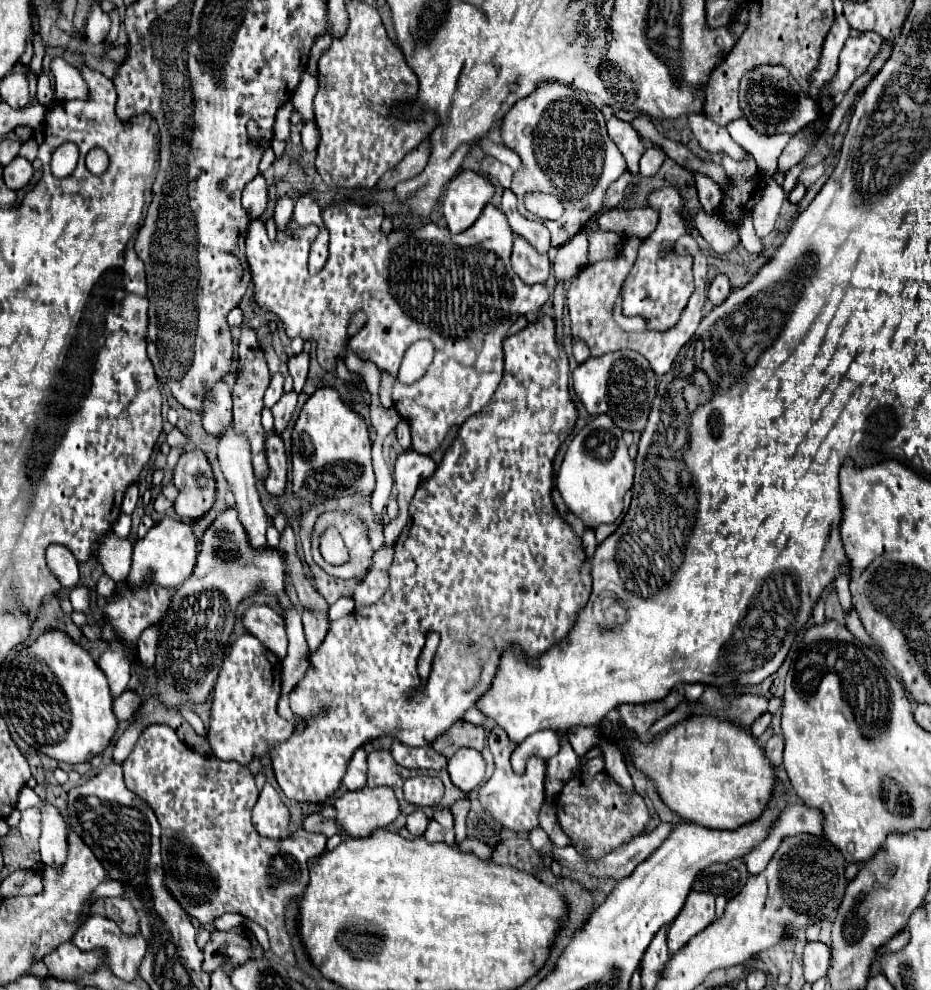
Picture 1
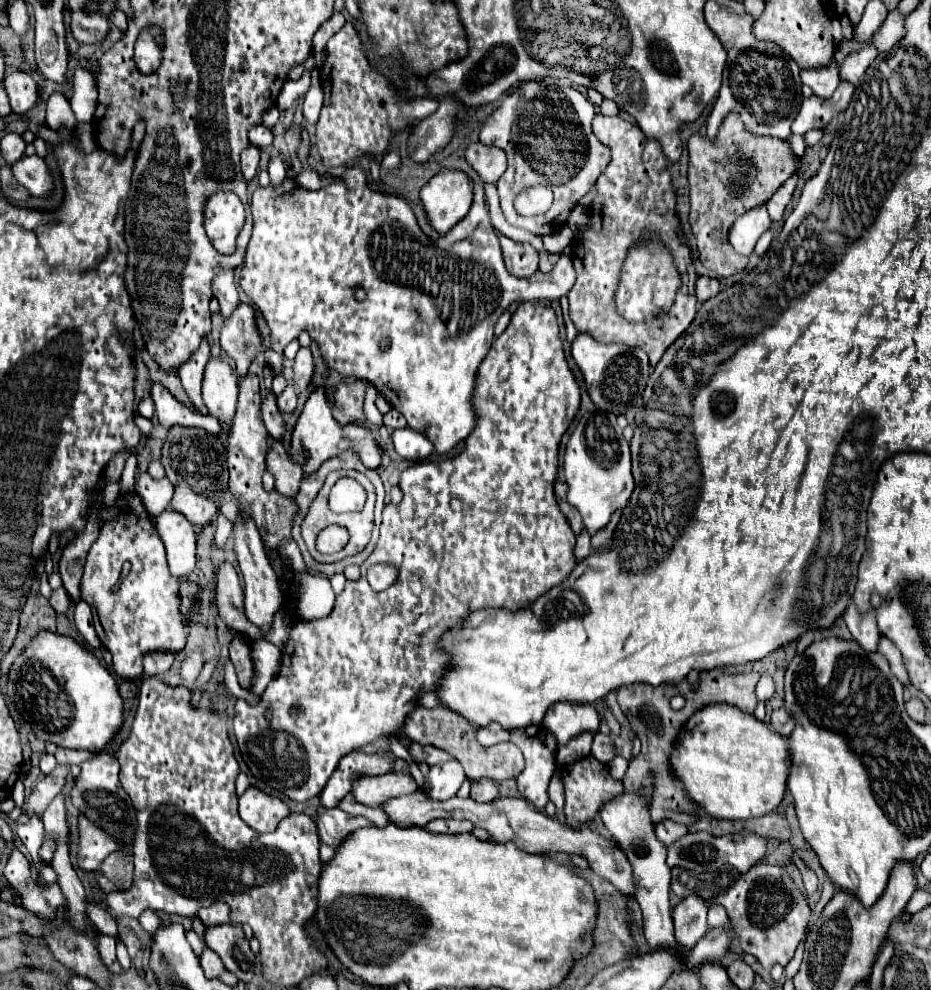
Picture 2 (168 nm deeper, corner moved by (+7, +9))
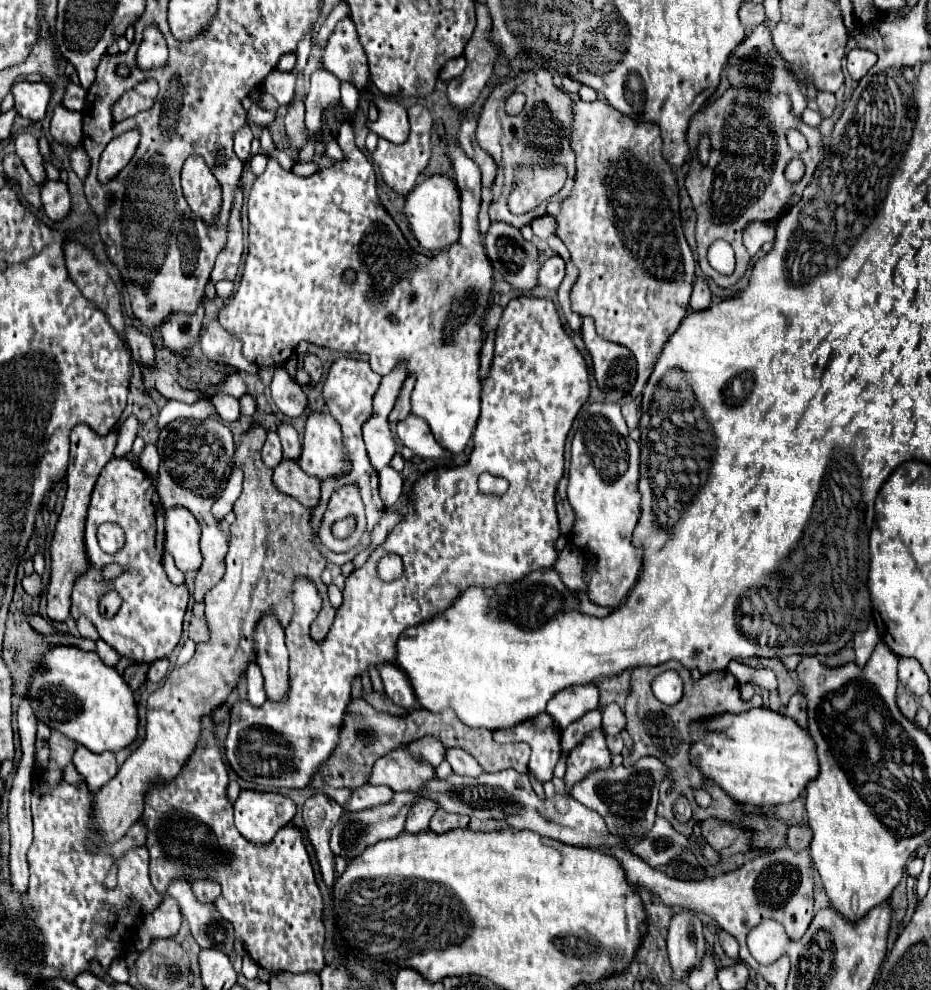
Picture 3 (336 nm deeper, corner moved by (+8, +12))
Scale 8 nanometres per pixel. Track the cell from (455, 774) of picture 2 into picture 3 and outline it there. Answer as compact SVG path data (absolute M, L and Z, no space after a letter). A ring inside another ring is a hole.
M418 798L418 804L410 810L410 816L408 816L408 820L406 820L404 832L408 832L408 834L426 832L426 830L428 830L428 824L430 824L430 816L432 816L436 810L438 810L438 806L434 806L432 800Z

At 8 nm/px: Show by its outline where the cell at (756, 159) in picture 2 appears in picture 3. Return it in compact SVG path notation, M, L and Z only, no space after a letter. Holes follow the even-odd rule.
M728 88L720 98L710 102L692 118L688 130L688 142L692 148L696 148L702 134L708 134L712 142L710 160L706 166L692 160L692 170L686 176L686 190L696 212L698 264L702 272L720 288L730 288L744 276L750 262L750 256L742 244L742 230L750 222L776 222L800 202L802 190L812 180L812 174L820 162L824 144L820 130L804 124L802 118L792 112L790 96L776 94L772 98L762 98L758 92L750 92L746 88ZM788 128L798 128L808 140L808 150L800 154L806 164L806 174L798 184L790 184L784 178L786 162L792 156L798 156L786 142ZM714 240L726 240L734 248L736 270L732 276L720 276L708 266L706 250Z

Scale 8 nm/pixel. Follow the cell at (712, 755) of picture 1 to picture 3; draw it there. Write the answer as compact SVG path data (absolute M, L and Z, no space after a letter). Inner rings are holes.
M754 708L742 714L724 714L702 724L702 740L692 744L692 764L698 766L710 780L728 792L738 802L748 802L756 806L776 806L796 800L806 784L818 776L818 756L812 736L800 728L792 718L772 712L768 708Z

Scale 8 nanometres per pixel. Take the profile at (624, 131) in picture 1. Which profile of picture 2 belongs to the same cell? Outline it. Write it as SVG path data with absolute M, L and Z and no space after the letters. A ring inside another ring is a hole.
M597 113L593 119L593 131L603 145L611 147L611 163L601 173L601 179L597 179L597 197L591 207L593 217L587 223L583 235L583 273L577 273L577 281L567 295L571 321L575 323L579 333L587 333L599 343L623 343L641 347L649 355L651 367L655 367L663 357L665 349L691 325L697 313L697 273L685 235L679 227L679 219L675 215L675 193L671 189L671 179L663 153L659 151L657 157L647 157L647 147L655 143L647 141L643 131L635 123L629 123L621 117L607 117ZM647 227L651 227L651 231L659 231L659 235L663 235L663 241L677 257L677 265L683 273L683 289L679 291L671 313L661 317L661 321L627 323L615 311L615 283L619 279L619 267L623 265L627 247L635 239L639 239L639 235Z

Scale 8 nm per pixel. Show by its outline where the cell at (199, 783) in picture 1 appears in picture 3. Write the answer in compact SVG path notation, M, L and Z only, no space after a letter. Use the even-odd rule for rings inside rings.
M206 716L202 720L202 734L200 734L200 742L194 750L194 754L190 756L190 760L186 762L186 766L182 768L180 776L176 776L172 782L168 784L156 784L148 794L146 794L146 806L144 806L144 814L140 820L146 822L146 828L148 828L148 840L146 840L146 848L150 852L150 878L152 878L152 884L158 892L166 892L166 884L170 884L170 880L174 880L174 876L190 876L190 880L198 878L198 876L214 876L220 886L222 886L222 894L214 900L214 906L216 910L226 918L230 920L230 924L234 926L234 934L236 934L236 940L240 940L248 952L248 956L264 970L268 970L270 974L278 974L278 972L322 972L322 968L326 966L324 962L324 924L322 924L322 894L316 886L316 880L314 880L314 870L312 870L312 864L310 864L310 858L308 858L308 852L306 852L306 846L302 842L302 832L290 824L290 828L282 828L282 832L278 832L278 836L274 838L274 844L266 844L266 848L258 848L256 844L250 844L248 840L244 840L244 836L234 828L234 818L232 818L232 804L228 802L226 798L226 786L228 786L228 770L226 770L226 764L224 764L224 758L222 758L222 750L218 746L218 738L216 738L216 732L212 730L212 722L210 722L210 716Z

